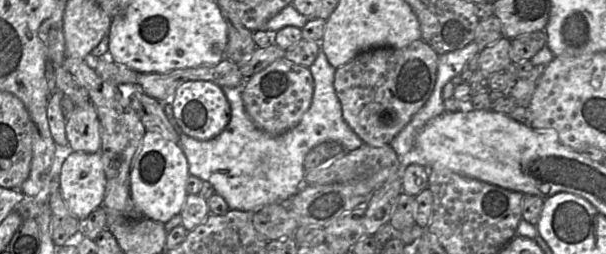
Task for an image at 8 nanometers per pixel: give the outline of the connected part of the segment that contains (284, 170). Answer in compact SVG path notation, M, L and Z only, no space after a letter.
M320 49L315 61L308 68L314 80L312 103L298 125L282 135L271 136L254 124L244 106L242 97L244 85L239 87L221 86L231 106L231 119L226 129L210 140L198 140L186 135L176 122L172 105L164 106L168 120L180 135L180 147L187 157L190 175L211 183L216 193L226 200L230 210L258 212L271 204L288 205L292 197L302 189L305 173L307 173L304 161L311 149L323 142L334 141L340 143L346 152L351 152L364 144L343 118L342 106L334 88L336 68L329 63L323 50Z

